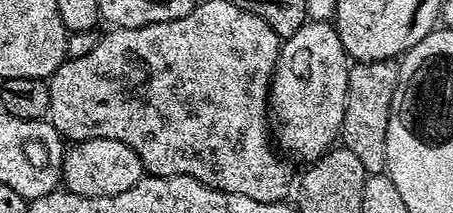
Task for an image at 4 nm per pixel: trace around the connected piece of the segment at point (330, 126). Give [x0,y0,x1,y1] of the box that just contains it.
[268,20,352,164]

